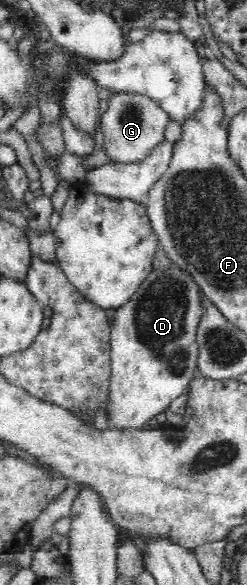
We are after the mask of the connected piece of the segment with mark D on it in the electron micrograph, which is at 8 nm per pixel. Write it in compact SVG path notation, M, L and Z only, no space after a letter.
M172 262L165 268L152 269L131 300L116 309L110 332L111 404L107 406L110 427L148 428L149 420L169 409L170 402L187 390L194 379L193 372L198 367L200 352L199 343L197 343L197 328L205 314L203 296L201 287L191 273Z

